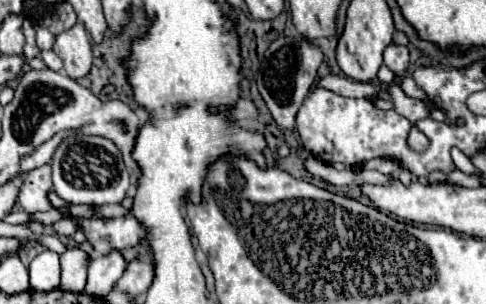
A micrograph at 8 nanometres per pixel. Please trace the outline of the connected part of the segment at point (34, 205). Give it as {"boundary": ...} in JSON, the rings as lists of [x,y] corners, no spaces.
{"boundary":[[[44,164],[40,168],[30,170],[24,176],[24,182],[18,192],[18,202],[26,212],[38,212],[38,210],[50,210],[46,194],[52,188],[52,176],[50,176],[50,164]]]}

